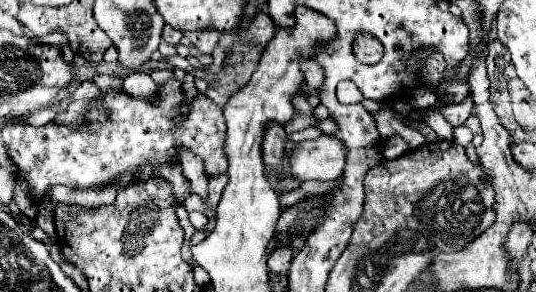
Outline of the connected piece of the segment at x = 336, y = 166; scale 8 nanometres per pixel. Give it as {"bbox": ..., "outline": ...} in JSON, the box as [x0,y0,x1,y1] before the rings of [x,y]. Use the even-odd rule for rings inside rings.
{"bbox":[289,134,347,180],"outline":[[[321,134],[315,140],[299,142],[293,148],[293,154],[291,154],[289,162],[291,162],[291,168],[293,168],[293,176],[299,178],[299,180],[335,180],[335,178],[339,178],[343,174],[345,158],[347,158],[345,142],[341,142],[335,136]]]}

